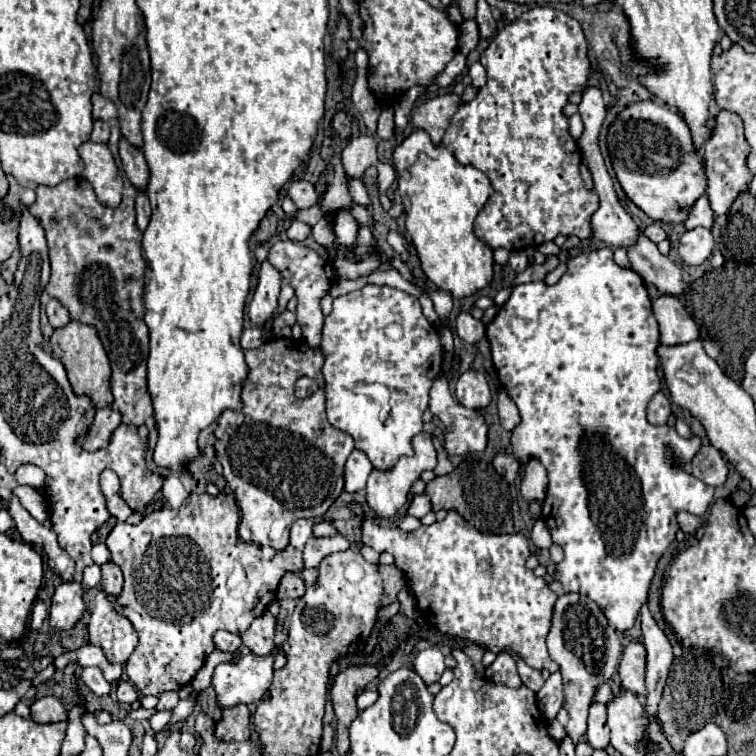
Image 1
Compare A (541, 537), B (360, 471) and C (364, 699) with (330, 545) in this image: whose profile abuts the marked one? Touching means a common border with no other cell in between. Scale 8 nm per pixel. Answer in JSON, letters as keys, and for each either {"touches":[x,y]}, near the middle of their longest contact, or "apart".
{"A":"apart","B":"apart","C":"apart"}

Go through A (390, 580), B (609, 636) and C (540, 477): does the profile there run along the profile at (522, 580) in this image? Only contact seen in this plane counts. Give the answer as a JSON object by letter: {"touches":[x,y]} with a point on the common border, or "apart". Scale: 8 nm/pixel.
{"A":{"touches":[402,572]},"B":{"touches":[548,633]},"C":"apart"}

